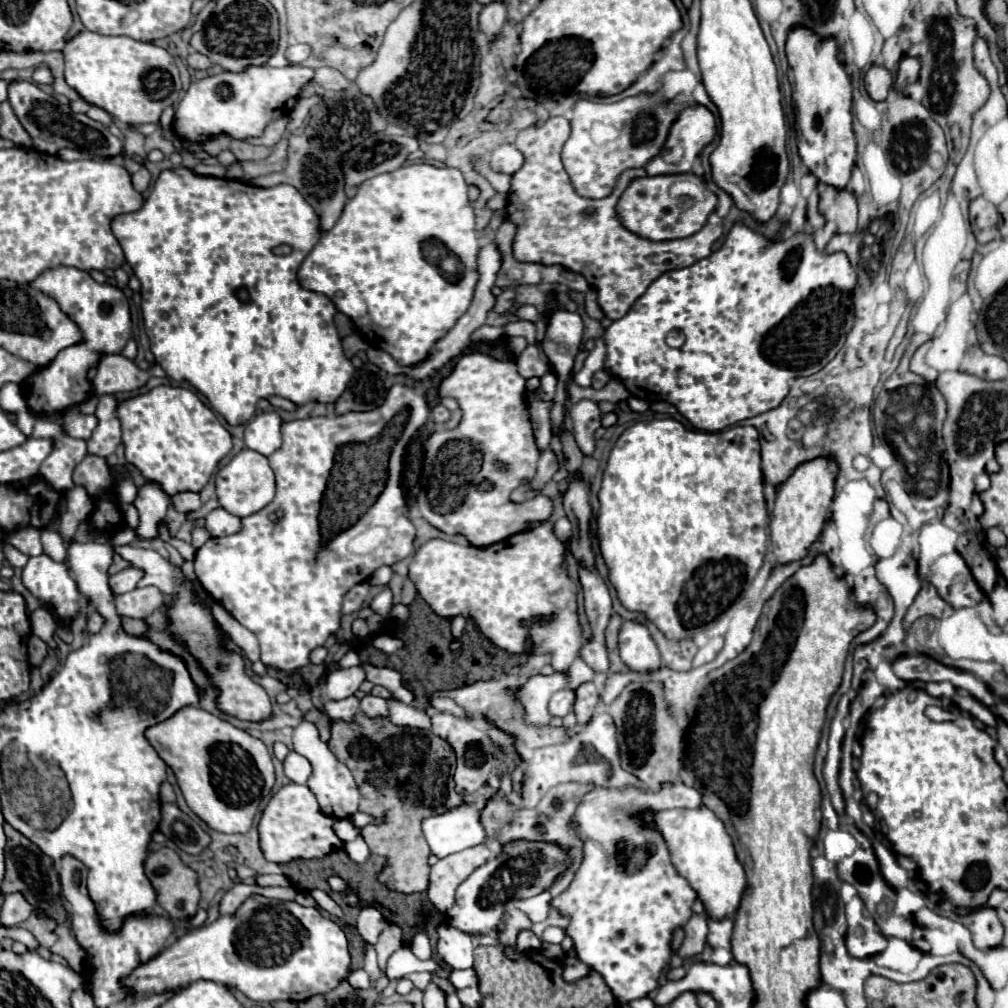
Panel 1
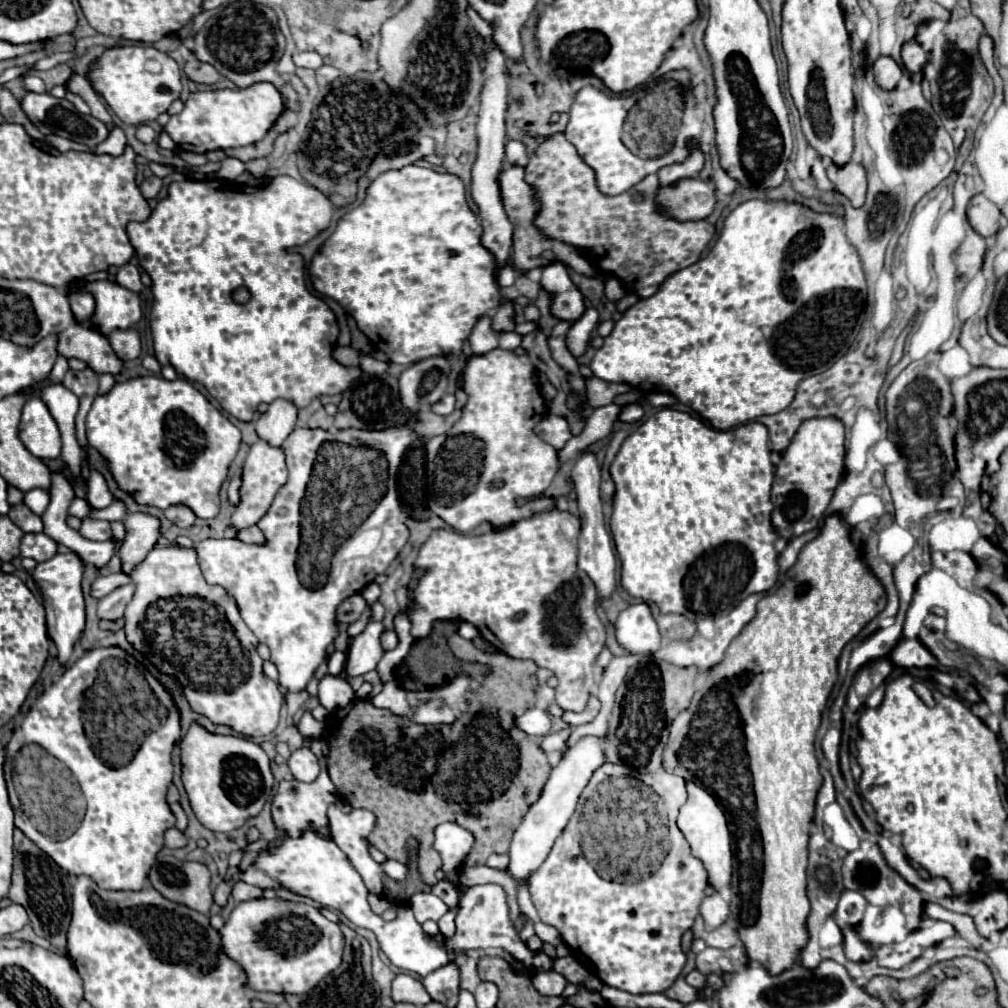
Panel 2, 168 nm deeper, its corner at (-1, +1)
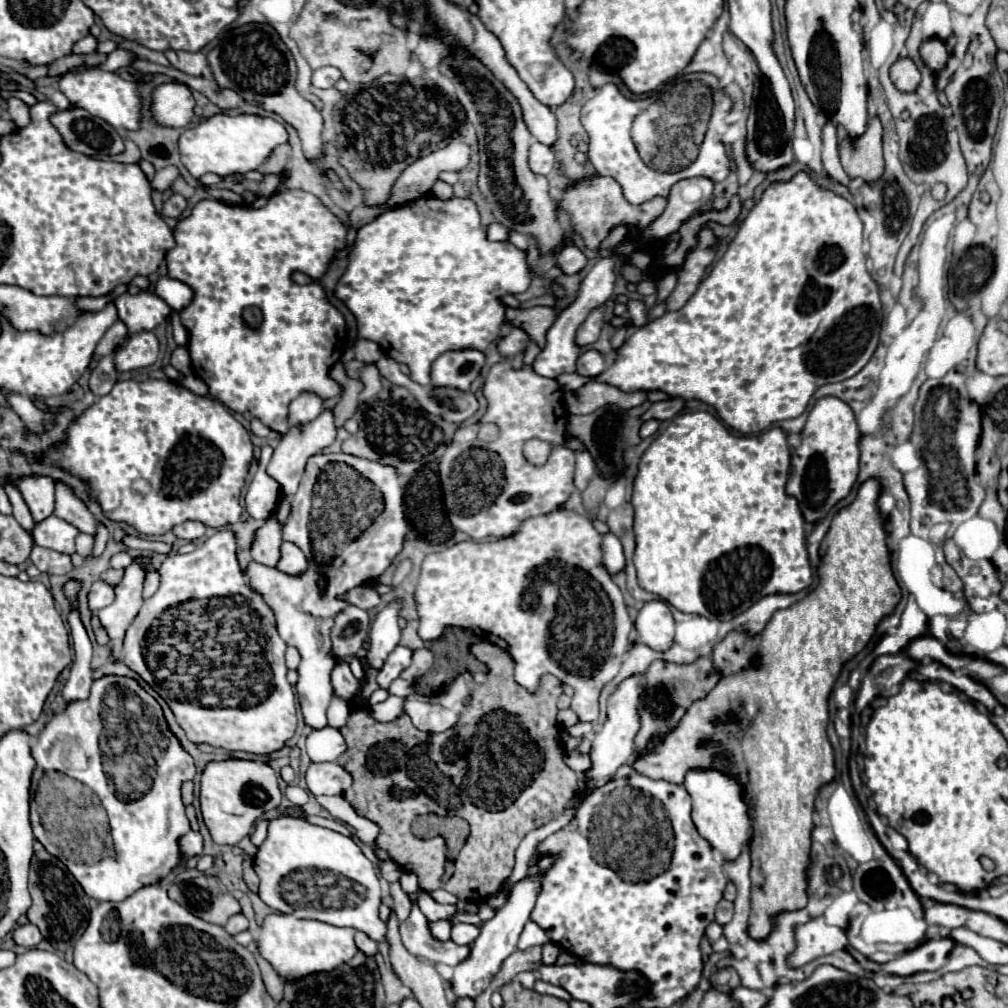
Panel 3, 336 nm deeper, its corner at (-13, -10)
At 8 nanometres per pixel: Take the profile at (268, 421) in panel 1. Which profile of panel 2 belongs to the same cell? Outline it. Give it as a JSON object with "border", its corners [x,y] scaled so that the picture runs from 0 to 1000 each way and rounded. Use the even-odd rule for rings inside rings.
{"border":[[[275,395],[271,401],[267,401],[267,407],[257,413],[253,419],[253,427],[257,435],[267,437],[271,442],[279,442],[283,435],[293,427],[297,405],[283,395]]]}

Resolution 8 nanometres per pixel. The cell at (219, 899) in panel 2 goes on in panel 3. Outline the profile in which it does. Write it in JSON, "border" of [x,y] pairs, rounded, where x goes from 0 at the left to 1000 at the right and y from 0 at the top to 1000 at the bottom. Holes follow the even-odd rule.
{"border":[[[241,906],[231,908],[231,910],[225,914],[223,922],[225,922],[229,928],[233,928],[233,926],[237,926],[237,924],[243,924],[243,922],[245,922],[245,910],[243,910]]]}

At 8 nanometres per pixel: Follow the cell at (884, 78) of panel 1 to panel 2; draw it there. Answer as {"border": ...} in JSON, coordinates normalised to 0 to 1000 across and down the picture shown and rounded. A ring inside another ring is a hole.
{"border":[[[874,56],[868,63],[866,63],[866,69],[868,69],[868,81],[876,87],[876,89],[886,89],[896,73],[894,65],[882,58],[882,56]]]}

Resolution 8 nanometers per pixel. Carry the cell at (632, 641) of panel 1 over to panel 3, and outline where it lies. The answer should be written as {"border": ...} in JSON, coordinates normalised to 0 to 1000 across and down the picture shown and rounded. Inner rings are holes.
{"border":[[[644,596],[630,614],[634,636],[648,646],[662,646],[668,640],[670,618],[664,600],[658,596]]]}

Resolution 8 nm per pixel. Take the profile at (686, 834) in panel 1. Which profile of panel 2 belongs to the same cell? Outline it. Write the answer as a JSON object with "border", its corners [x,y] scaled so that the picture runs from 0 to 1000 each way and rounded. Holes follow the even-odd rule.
{"border":[[[688,778],[688,786],[684,784],[682,788],[682,798],[674,804],[672,819],[684,833],[688,849],[691,849],[699,857],[703,865],[703,877],[707,877],[711,883],[721,879],[725,873],[725,865],[727,865],[725,863],[725,827],[721,821],[719,808],[713,802],[711,794],[699,782]]]}

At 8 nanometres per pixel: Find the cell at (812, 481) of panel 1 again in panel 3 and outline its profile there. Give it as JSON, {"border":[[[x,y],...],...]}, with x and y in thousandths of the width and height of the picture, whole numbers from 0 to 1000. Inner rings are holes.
{"border":[[[830,394],[811,398],[795,428],[795,441],[787,447],[781,491],[787,491],[801,519],[813,519],[818,511],[842,491],[852,469],[852,424],[840,400]]]}

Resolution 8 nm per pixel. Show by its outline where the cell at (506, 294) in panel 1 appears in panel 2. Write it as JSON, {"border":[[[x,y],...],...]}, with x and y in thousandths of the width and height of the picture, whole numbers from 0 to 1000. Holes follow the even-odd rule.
{"border":[[[497,302],[493,306],[493,310],[489,312],[489,319],[487,319],[491,329],[509,329],[511,327],[511,310],[509,310],[509,302]]]}

